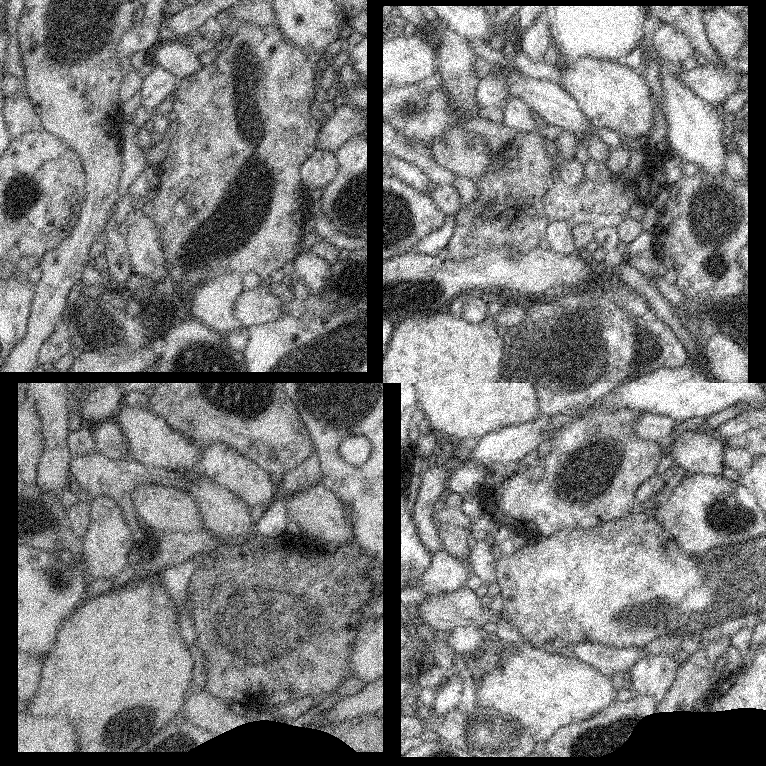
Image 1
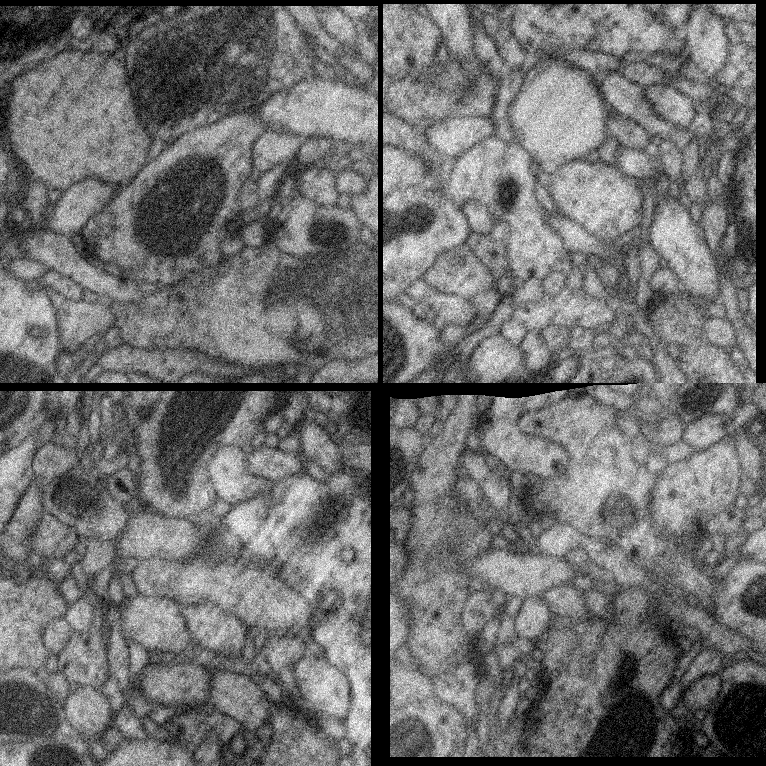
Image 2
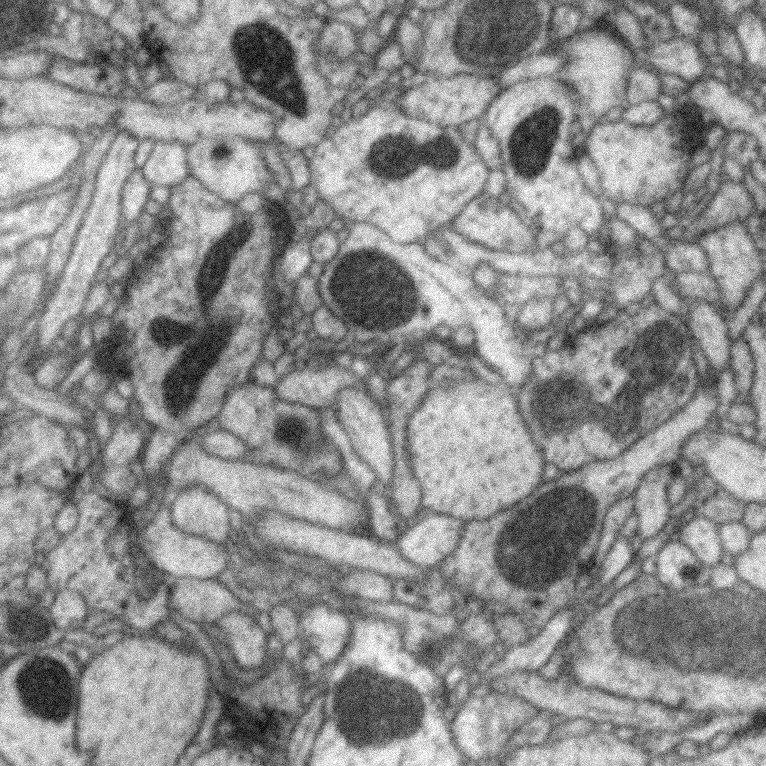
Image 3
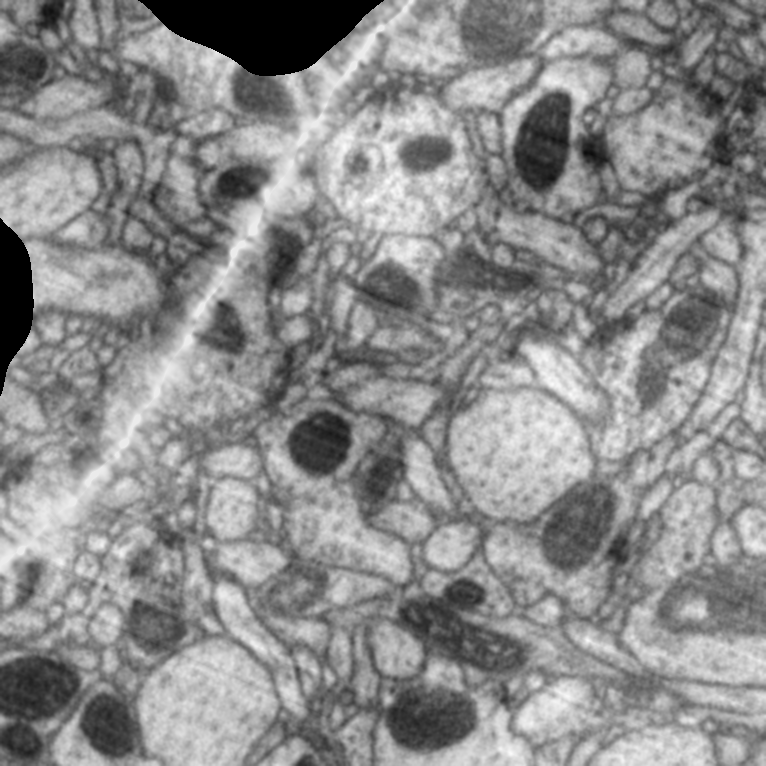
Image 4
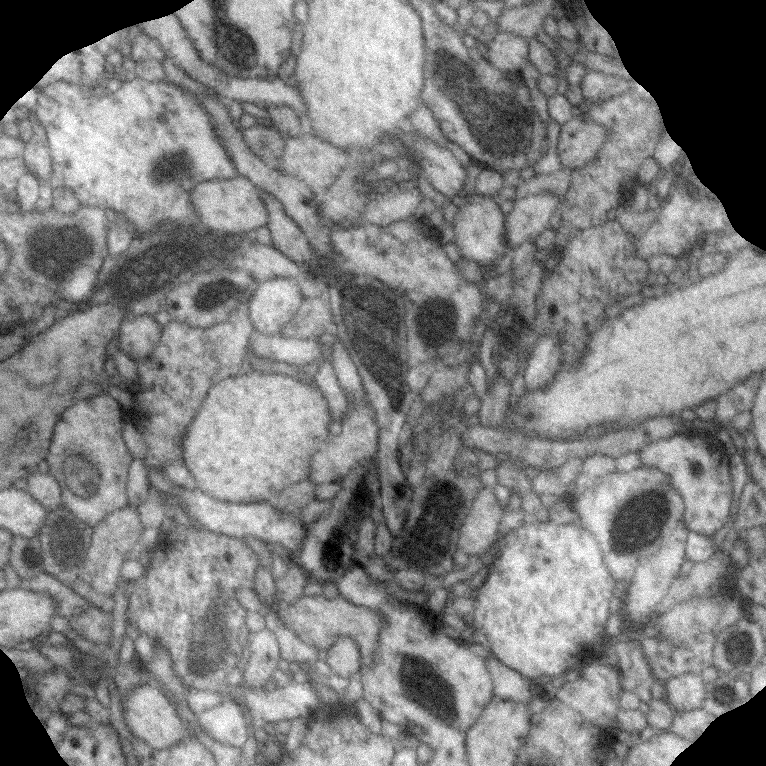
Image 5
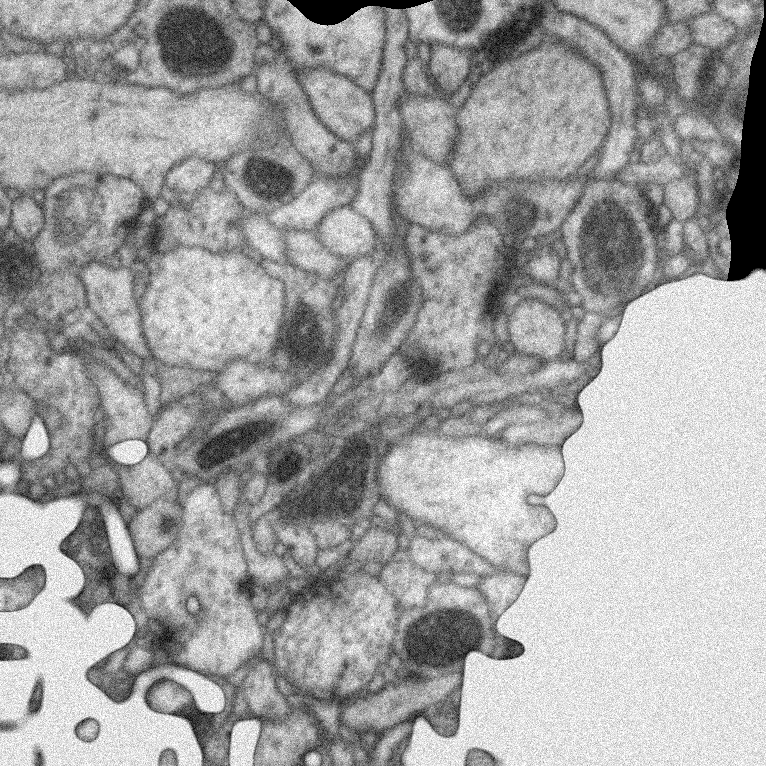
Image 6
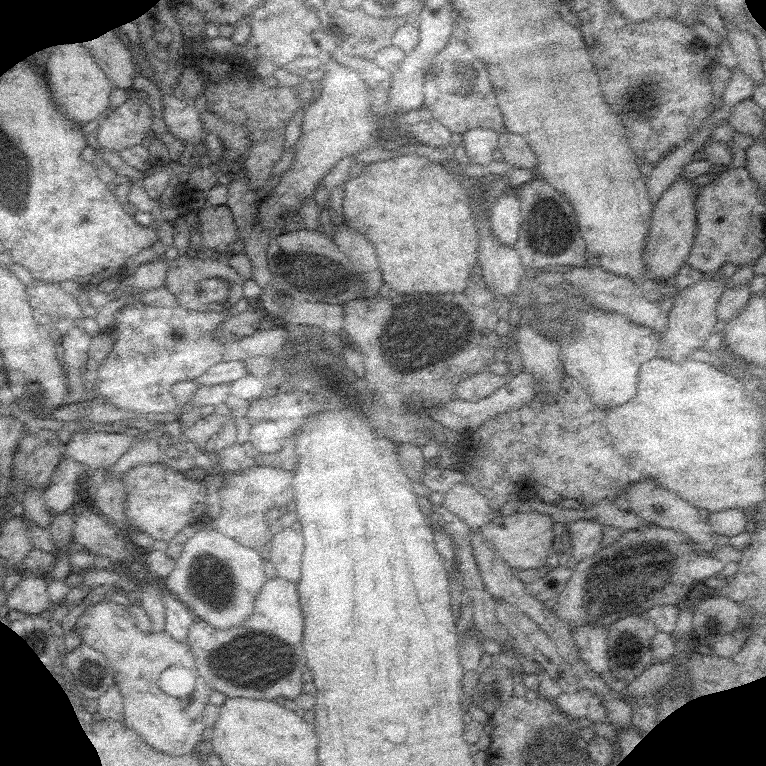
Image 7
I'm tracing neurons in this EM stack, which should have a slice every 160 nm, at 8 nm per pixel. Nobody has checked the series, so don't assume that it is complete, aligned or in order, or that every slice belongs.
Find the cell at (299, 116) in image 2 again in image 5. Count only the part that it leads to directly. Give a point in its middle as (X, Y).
(8, 617)

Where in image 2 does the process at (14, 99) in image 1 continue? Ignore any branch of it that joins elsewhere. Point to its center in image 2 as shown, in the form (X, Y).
(406, 684)

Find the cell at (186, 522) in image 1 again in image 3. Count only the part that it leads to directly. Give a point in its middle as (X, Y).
(203, 601)

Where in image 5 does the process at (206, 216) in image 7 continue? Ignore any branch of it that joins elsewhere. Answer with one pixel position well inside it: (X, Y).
(263, 646)

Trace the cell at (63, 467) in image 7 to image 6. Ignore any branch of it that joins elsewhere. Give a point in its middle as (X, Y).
(258, 687)

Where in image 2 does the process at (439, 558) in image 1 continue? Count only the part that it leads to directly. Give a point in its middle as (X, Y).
(78, 321)

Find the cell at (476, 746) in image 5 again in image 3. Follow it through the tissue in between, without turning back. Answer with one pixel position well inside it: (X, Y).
(451, 102)

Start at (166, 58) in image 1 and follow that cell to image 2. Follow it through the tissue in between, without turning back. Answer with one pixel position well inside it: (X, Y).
(564, 599)

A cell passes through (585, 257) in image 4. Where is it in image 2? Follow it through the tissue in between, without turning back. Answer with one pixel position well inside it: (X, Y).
(457, 272)

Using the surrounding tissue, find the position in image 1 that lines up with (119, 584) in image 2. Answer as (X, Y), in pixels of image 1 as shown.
(143, 407)

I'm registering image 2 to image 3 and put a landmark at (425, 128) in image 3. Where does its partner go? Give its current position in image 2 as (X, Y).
(399, 189)

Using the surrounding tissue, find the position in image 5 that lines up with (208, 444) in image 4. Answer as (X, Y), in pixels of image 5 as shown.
(521, 256)

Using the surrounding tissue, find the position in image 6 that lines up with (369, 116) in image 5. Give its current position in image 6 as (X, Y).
(519, 150)

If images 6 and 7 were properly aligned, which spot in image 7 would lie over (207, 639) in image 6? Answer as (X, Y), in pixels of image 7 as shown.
(114, 372)

